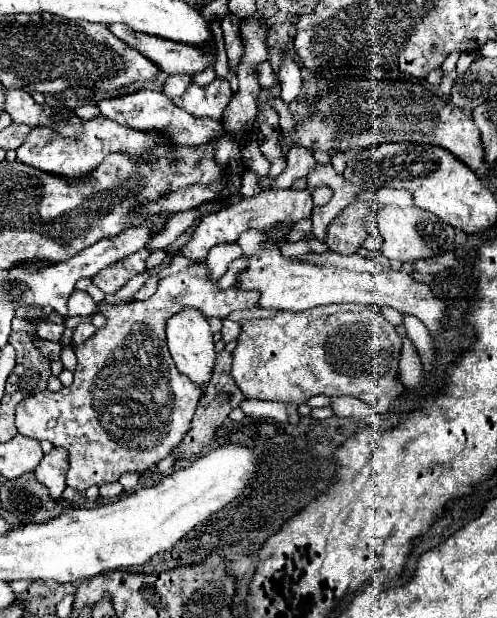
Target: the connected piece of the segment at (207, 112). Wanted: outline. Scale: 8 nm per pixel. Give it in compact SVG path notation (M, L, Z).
M216 77L208 87L196 87L196 83L192 83L180 99L174 99L174 105L188 111L194 117L220 119L230 99L232 99L232 89L228 81Z

